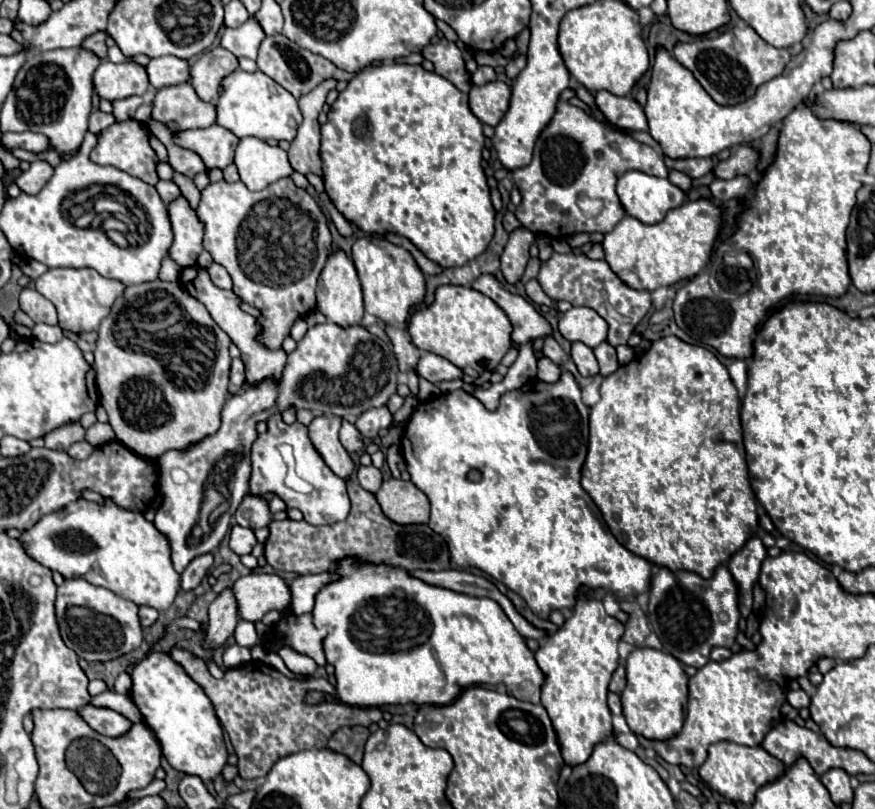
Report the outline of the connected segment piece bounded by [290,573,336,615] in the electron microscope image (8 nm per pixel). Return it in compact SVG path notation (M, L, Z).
M318 573L318 575L302 575L290 581L292 591L292 603L290 611L296 615L310 613L314 609L314 597L316 593L328 585L328 581L336 581L336 573Z

